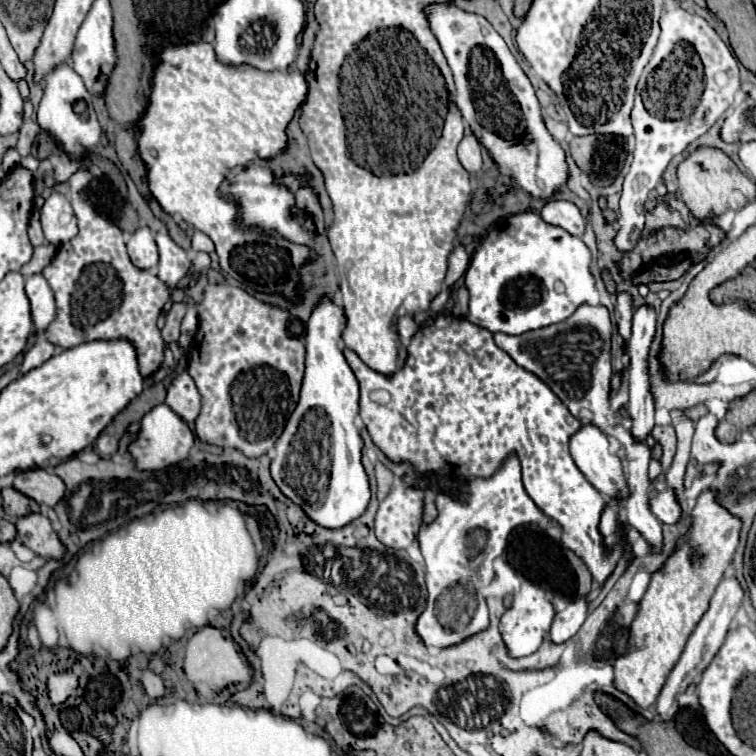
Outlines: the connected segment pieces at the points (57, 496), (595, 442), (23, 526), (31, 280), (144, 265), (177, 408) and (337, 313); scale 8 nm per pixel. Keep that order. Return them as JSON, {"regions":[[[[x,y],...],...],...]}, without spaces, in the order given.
{"regions":[[[[45,469],[17,473],[13,479],[13,487],[19,493],[49,507],[53,507],[65,495],[65,483],[57,475],[49,475]]],[[[581,425],[569,439],[569,451],[575,465],[587,477],[587,481],[607,497],[627,497],[627,481],[619,457],[609,453],[609,443],[603,431],[595,425]]],[[[31,513],[15,521],[17,537],[25,547],[45,559],[63,559],[65,547],[51,527],[51,521],[41,513]]],[[[37,273],[25,279],[25,293],[31,303],[31,321],[33,321],[33,333],[43,335],[43,331],[49,327],[49,323],[55,317],[55,299],[53,289],[49,287],[47,279]]],[[[139,227],[127,241],[127,251],[131,257],[131,263],[137,269],[151,271],[157,267],[159,253],[157,253],[157,243],[153,239],[153,233],[149,227]]],[[[179,373],[169,389],[167,389],[167,399],[165,403],[177,413],[181,415],[187,423],[195,421],[201,409],[201,395],[195,387],[195,381],[191,379],[189,373]]],[[[321,297],[321,301],[315,305],[309,321],[305,324],[303,339],[306,349],[307,361],[305,361],[305,377],[301,387],[301,399],[293,411],[293,415],[287,421],[287,427],[283,435],[279,437],[275,449],[277,455],[271,461],[271,475],[277,483],[277,487],[287,495],[293,503],[301,505],[301,509],[321,527],[327,529],[339,529],[367,509],[369,503],[369,481],[367,473],[361,465],[361,449],[363,439],[359,435],[359,429],[355,427],[353,419],[359,413],[359,385],[357,379],[347,365],[343,351],[339,349],[341,333],[347,325],[345,313],[339,305],[335,305],[329,297]]]]}

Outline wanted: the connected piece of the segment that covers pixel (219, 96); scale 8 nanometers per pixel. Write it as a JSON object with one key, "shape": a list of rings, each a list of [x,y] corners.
{"shape":[[[205,41],[183,45],[165,43],[157,57],[159,63],[153,69],[149,105],[145,113],[131,125],[131,129],[137,133],[137,151],[147,167],[147,185],[153,199],[165,213],[181,215],[189,225],[211,237],[219,255],[221,271],[235,281],[253,283],[253,287],[243,287],[251,295],[281,293],[295,303],[299,293],[299,267],[309,261],[313,251],[305,245],[285,241],[283,237],[241,231],[235,223],[239,213],[235,203],[221,199],[217,189],[229,169],[285,151],[287,123],[307,97],[305,77],[297,69],[265,73],[249,65],[223,65],[217,61],[213,45]]]}

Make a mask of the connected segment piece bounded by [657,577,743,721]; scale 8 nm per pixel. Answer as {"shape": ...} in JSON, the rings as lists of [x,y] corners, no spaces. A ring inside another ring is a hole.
{"shape":[[[729,577],[729,579],[725,579],[725,581],[719,583],[715,595],[711,597],[711,605],[709,605],[707,613],[705,613],[705,615],[701,617],[701,621],[697,623],[697,627],[695,627],[695,631],[691,633],[691,637],[689,637],[689,641],[687,641],[687,645],[685,645],[685,649],[683,649],[677,665],[671,669],[671,673],[669,673],[669,677],[667,677],[667,683],[663,685],[663,689],[661,689],[661,693],[659,693],[657,713],[661,715],[663,721],[671,721],[671,719],[675,717],[675,713],[677,713],[677,709],[679,709],[677,697],[687,691],[687,687],[693,683],[693,679],[695,679],[697,675],[701,675],[701,673],[705,671],[707,663],[711,663],[711,659],[717,655],[717,651],[719,651],[719,647],[723,645],[723,639],[725,639],[727,631],[729,631],[731,619],[735,617],[735,613],[737,613],[737,609],[739,609],[739,605],[741,605],[741,599],[743,599],[743,589],[741,589],[741,585],[739,585],[739,581],[737,581],[735,577]]]}

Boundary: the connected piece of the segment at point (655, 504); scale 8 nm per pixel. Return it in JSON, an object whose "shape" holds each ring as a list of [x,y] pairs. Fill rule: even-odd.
{"shape":[[[671,489],[657,491],[655,497],[651,497],[651,511],[659,517],[663,523],[677,523],[681,517],[681,507],[675,499],[675,493]]]}

